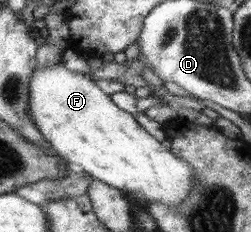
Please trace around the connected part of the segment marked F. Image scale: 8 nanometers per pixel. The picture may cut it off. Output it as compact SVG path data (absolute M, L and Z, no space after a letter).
M63 64L53 69L40 69L34 72L29 84L27 113L37 131L42 134L42 138L56 150L58 157L63 157L68 164L76 164L91 178L102 181L111 188L136 195L139 201L144 201L148 205L151 202L161 202L165 206L177 206L187 198L187 192L193 186L193 171L183 159L165 150L131 118L129 113L111 104L109 95L103 94L91 80L82 74L71 74Z

